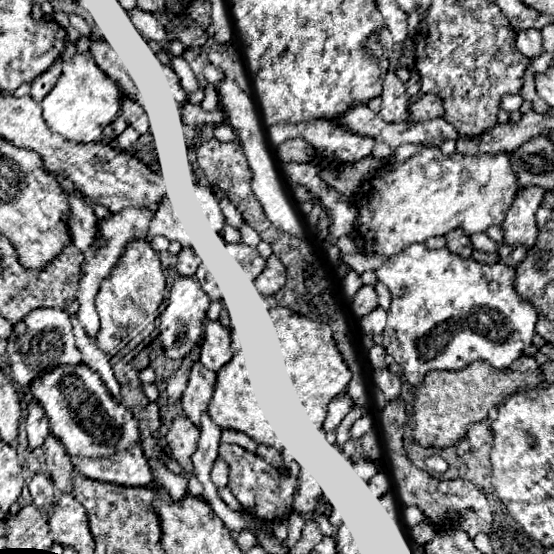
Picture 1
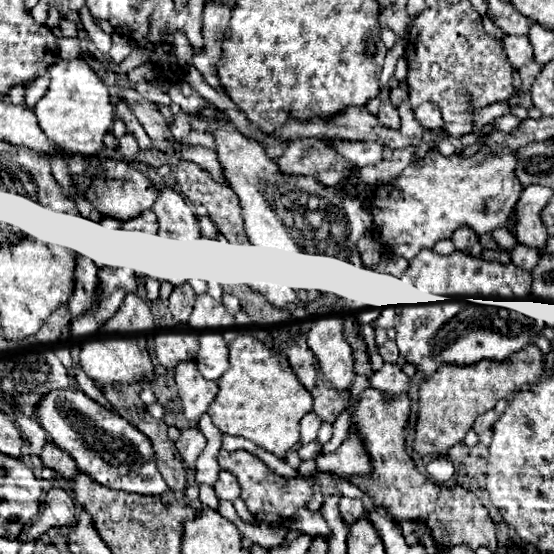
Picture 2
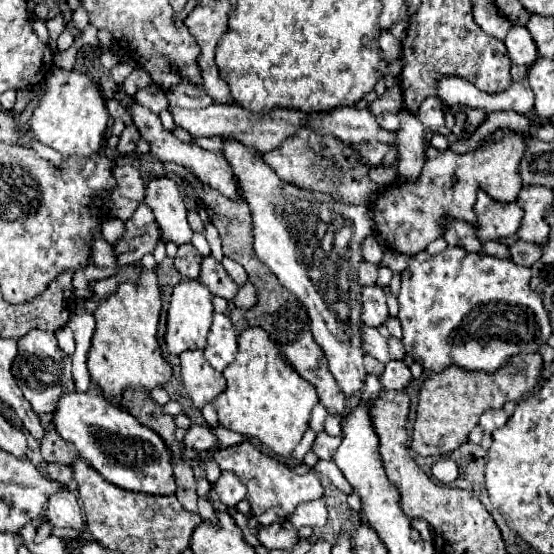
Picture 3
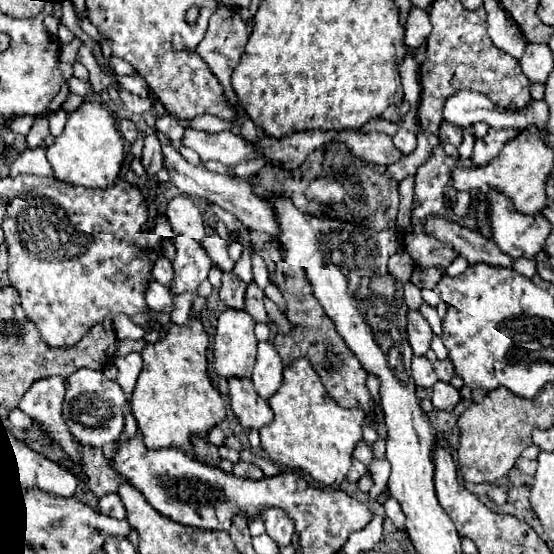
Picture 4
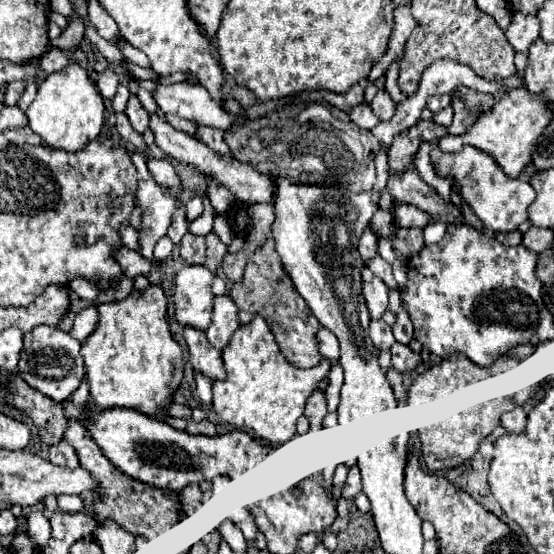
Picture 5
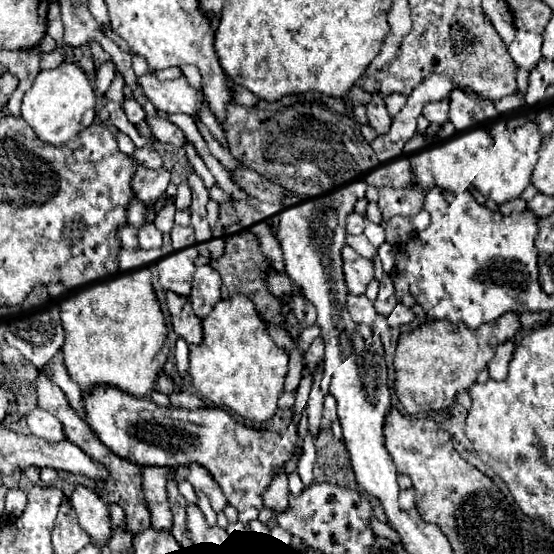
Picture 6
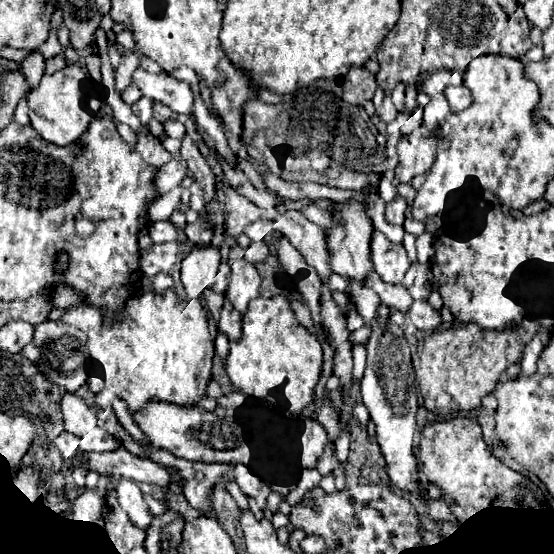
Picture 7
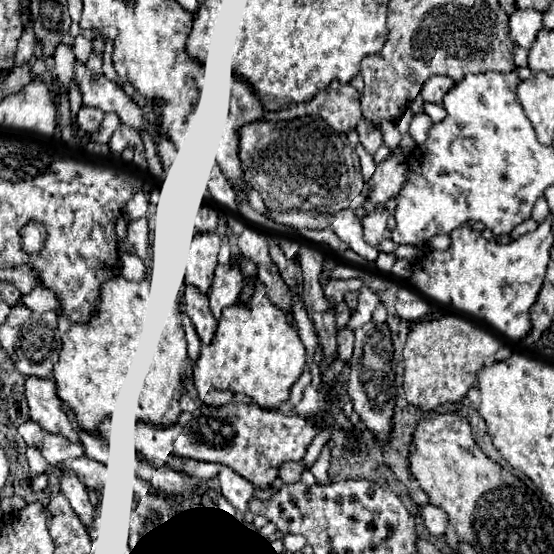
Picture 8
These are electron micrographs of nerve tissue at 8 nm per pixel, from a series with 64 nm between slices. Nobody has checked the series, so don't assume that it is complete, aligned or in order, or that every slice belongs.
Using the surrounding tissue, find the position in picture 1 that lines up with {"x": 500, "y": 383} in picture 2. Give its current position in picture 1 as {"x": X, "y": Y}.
{"x": 493, "y": 389}

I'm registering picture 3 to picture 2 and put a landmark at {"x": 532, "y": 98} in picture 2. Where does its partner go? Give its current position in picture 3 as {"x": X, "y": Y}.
{"x": 530, "y": 93}

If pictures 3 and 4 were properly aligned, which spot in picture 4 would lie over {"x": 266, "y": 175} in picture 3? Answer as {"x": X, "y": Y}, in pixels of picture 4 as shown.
{"x": 286, "y": 200}

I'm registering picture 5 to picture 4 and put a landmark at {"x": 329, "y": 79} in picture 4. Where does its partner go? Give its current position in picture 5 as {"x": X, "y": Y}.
{"x": 313, "y": 45}

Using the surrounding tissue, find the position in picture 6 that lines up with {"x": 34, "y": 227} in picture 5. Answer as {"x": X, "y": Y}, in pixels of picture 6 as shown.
{"x": 25, "y": 219}

